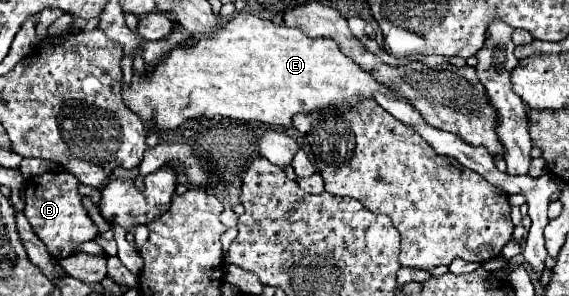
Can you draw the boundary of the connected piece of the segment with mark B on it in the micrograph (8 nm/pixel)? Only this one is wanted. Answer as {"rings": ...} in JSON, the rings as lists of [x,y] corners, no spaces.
{"rings":[[[48,171],[26,181],[26,219],[30,221],[34,233],[42,239],[50,255],[56,259],[70,257],[72,251],[86,241],[92,241],[98,235],[96,223],[90,219],[82,197],[78,193],[78,179],[68,171]]]}

